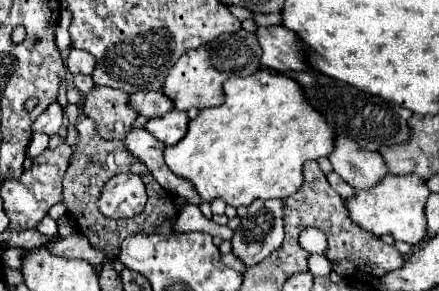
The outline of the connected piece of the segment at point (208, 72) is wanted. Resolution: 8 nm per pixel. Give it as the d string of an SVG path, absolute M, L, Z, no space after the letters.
M240 30L240 32L234 32L234 34L222 34L218 36L214 42L210 44L204 44L196 50L188 50L188 54L184 54L176 66L172 66L166 82L164 82L164 94L168 98L174 100L174 106L176 110L190 110L192 106L196 108L210 108L210 106L220 106L224 102L224 80L232 74L236 76L250 76L254 72L258 72L262 68L260 64L260 58L262 58L262 48L258 44L258 38L254 32L246 32L246 30Z

